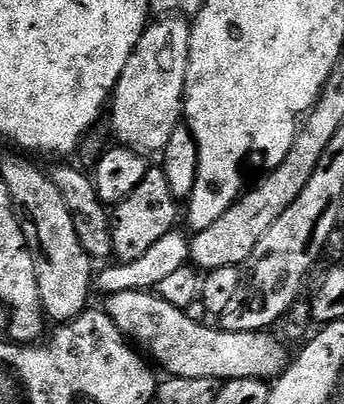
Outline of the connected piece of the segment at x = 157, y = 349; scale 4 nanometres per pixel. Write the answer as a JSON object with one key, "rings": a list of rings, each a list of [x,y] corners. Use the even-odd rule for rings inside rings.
{"rings":[[[122,291],[111,293],[105,298],[104,312],[120,327],[124,334],[139,350],[145,351],[155,362],[159,361],[170,377],[184,379],[212,379],[219,383],[235,381],[236,379],[274,379],[286,368],[288,356],[286,349],[271,334],[266,331],[256,333],[228,333],[221,327],[209,329],[209,324],[188,319],[185,309],[172,307],[154,291]]]}

